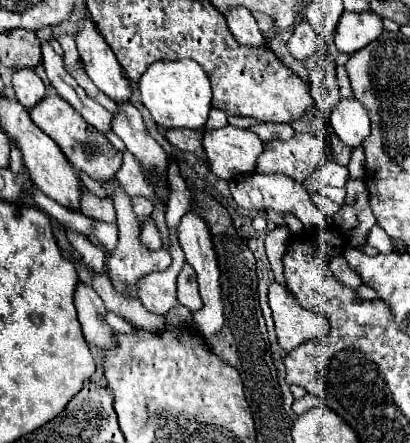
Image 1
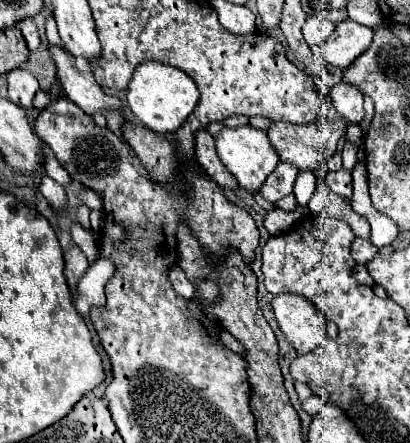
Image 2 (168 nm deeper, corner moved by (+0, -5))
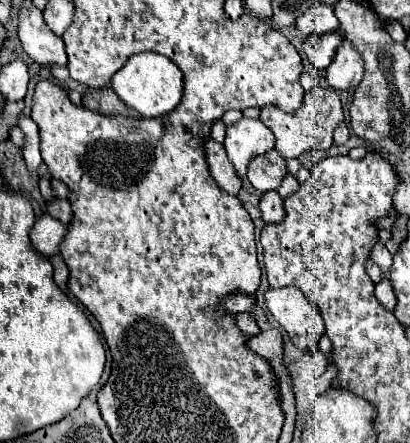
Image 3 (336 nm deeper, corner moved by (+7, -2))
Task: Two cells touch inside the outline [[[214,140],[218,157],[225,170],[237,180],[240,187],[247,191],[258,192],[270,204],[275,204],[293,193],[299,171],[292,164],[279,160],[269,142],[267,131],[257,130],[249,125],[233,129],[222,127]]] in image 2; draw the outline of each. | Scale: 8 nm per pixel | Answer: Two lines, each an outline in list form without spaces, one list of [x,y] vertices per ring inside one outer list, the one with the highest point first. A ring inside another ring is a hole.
[[[249,125],[233,129],[222,127],[214,140],[218,157],[224,164],[225,170],[237,180],[240,187],[247,191],[259,190],[267,176],[276,169],[280,162],[269,142],[267,131],[257,130]]]
[[[280,161],[276,169],[267,176],[266,181],[256,192],[264,200],[268,200],[270,204],[275,204],[275,202],[279,202],[282,198],[293,193],[297,174],[299,174],[299,171],[295,166]]]

